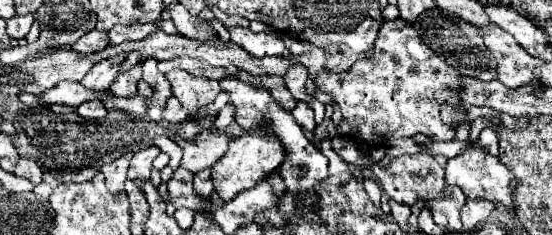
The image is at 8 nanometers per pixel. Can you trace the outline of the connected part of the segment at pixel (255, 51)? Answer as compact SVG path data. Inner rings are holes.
M243 27L229 29L229 33L231 33L231 41L241 45L253 57L281 55L285 51L285 43L281 41L281 37L275 37L275 33L251 33L249 29Z

